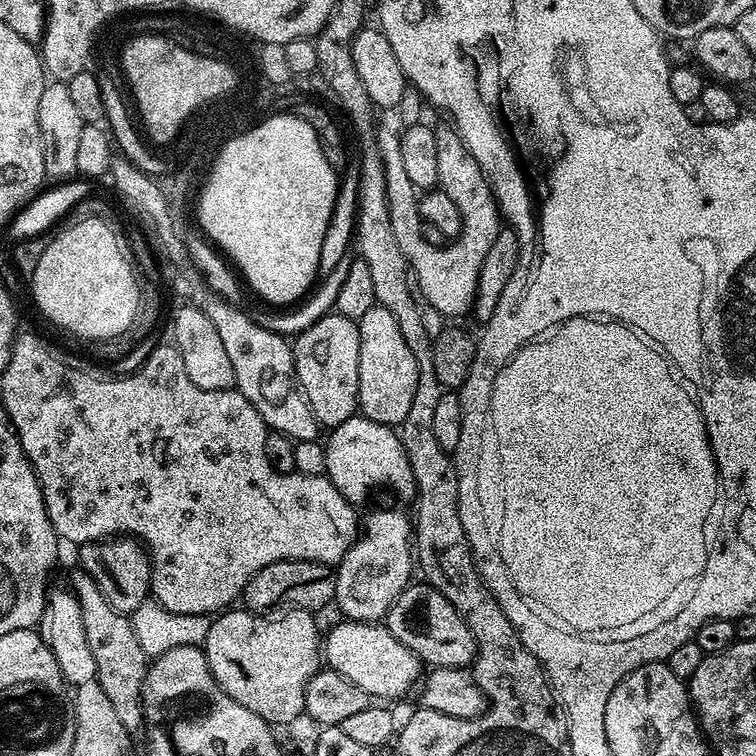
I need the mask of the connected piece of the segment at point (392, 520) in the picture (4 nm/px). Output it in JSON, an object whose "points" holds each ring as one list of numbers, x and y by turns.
{"points":[[380,508,368,517,363,517,362,531,348,552,340,559,335,569,336,599,335,607,340,607,340,616,350,620,380,622,387,617,390,606,401,596,413,579,414,572,414,524,404,512,396,508]]}

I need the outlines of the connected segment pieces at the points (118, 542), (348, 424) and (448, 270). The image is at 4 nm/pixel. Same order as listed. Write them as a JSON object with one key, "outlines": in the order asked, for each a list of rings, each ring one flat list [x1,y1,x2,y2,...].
{"outlines":[[[109,538,99,542,79,545,79,567,102,590,106,602,114,610,131,614,136,607,149,599,152,586,152,564,143,544,135,538]],[[357,414,331,429,327,435,328,440,324,444,326,475,354,506,360,506,375,488,392,488,394,495,408,501,415,497,414,474,395,427]],[[439,127,436,130,438,150,438,184,441,191,453,199,460,212,460,233,451,242,438,248,432,248,422,234,424,221,420,219,418,189,411,184,409,175,402,164,399,143,395,139,384,140,378,144,384,158,386,174,386,202,390,208,390,227,394,229,394,238,402,249,402,258,408,260,411,275,416,277,418,286,441,316,468,316,478,290,478,270,482,270,482,261,489,252,502,227,500,208,488,180,484,176,473,156,464,148,464,143,453,127]]]}

